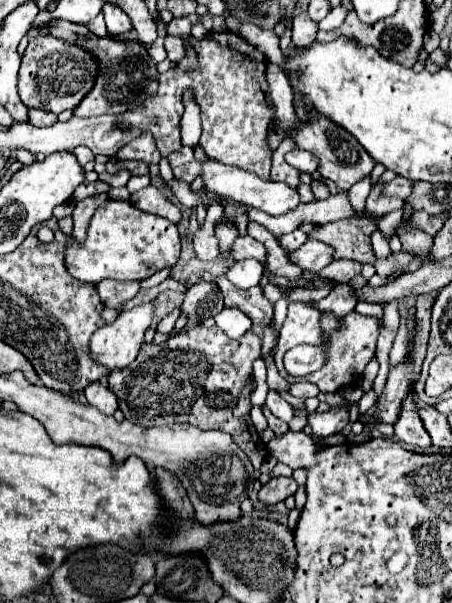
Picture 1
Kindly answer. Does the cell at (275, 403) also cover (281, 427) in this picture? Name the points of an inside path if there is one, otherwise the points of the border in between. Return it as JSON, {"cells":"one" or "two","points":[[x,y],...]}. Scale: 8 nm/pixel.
{"cells":"two","points":[[266,405],[268,406],[268,409],[274,415],[276,415],[276,417],[279,420],[288,423]]}

